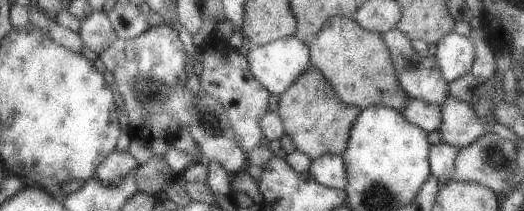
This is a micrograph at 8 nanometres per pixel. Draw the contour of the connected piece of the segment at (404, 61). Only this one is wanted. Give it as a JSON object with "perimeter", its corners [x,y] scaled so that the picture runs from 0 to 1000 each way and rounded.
{"perimeter":[[[746,137],[729,166],[752,303],[761,408],[777,455],[813,483],[819,498],[842,502],[859,455],[855,389],[849,389],[842,332],[830,294],[828,261],[803,265],[788,246],[782,180],[777,180],[763,142]]]}

